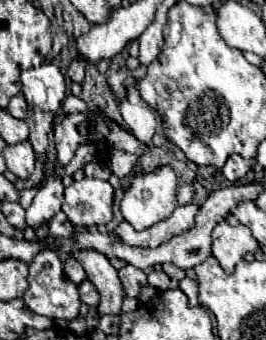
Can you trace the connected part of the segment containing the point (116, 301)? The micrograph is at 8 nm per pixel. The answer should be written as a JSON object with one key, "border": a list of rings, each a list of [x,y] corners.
{"border":[[[94,249],[68,251],[68,257],[74,257],[84,267],[86,277],[98,289],[100,293],[100,305],[96,307],[98,315],[118,315],[124,301],[124,291],[118,273],[110,265],[108,257]]]}

